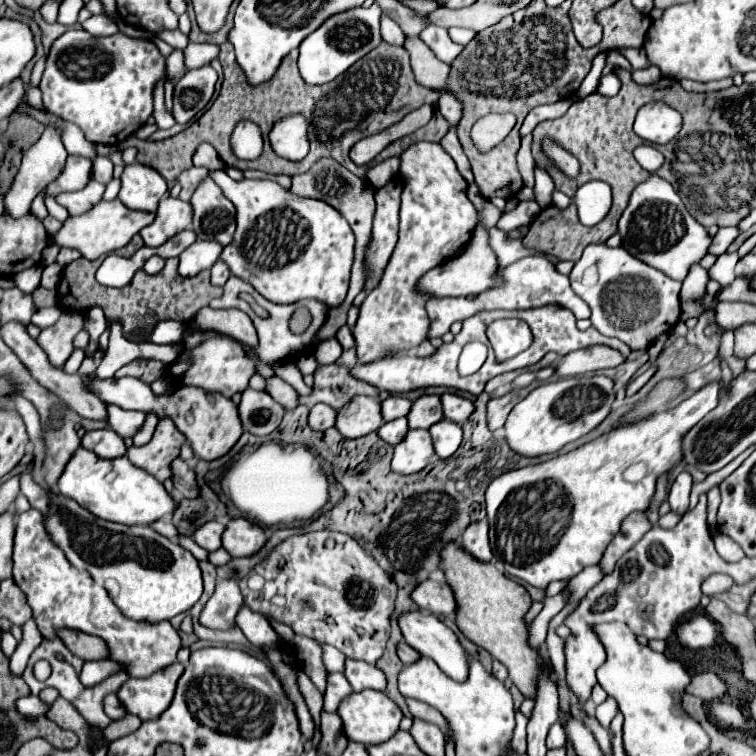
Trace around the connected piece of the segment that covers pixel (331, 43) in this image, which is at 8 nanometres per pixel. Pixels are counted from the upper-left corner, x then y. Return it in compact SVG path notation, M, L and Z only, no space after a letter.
M373 4L371 8L351 8L349 12L339 12L337 16L329 16L321 28L311 32L299 46L299 74L307 84L325 84L343 74L351 64L371 52L381 42L379 32L379 16L381 8Z

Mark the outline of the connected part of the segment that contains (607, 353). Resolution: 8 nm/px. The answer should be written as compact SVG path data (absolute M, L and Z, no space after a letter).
M589 346L583 350L575 350L561 358L557 364L559 378L579 377L603 368L615 368L623 364L627 358L621 356L615 348L609 346Z

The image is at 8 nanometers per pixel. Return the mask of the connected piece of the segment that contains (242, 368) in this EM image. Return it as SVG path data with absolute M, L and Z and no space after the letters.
M227 336L215 338L211 342L203 342L201 346L197 346L191 352L183 352L181 358L193 358L193 366L183 374L181 382L189 384L189 386L199 386L205 388L209 392L221 392L225 396L233 396L235 392L243 392L249 386L249 378L255 374L255 362L251 358L245 356L243 348L239 346L239 342L229 340Z

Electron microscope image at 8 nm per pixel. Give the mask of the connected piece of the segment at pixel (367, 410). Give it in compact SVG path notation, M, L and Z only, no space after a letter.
M355 396L345 408L337 412L335 428L345 438L359 438L369 432L375 432L383 424L379 400L369 396Z

